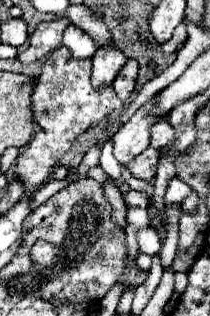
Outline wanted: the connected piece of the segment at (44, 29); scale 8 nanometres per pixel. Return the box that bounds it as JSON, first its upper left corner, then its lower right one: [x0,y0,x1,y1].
[18,17,72,63]

